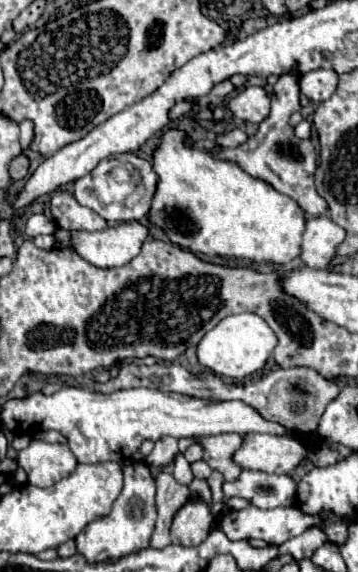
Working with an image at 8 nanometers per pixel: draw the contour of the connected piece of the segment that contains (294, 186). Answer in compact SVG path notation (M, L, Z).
M297 73L281 75L279 81L273 85L271 95L271 111L269 115L259 123L259 129L253 137L249 137L247 143L235 147L235 149L213 149L211 153L219 159L235 161L243 171L247 171L253 177L259 177L273 185L279 193L289 195L297 205L311 217L317 217L327 211L327 203L323 197L317 195L313 185L313 173L317 169L317 151L311 145L311 141L297 139L293 133L293 127L289 125L291 113L299 111L299 83Z

